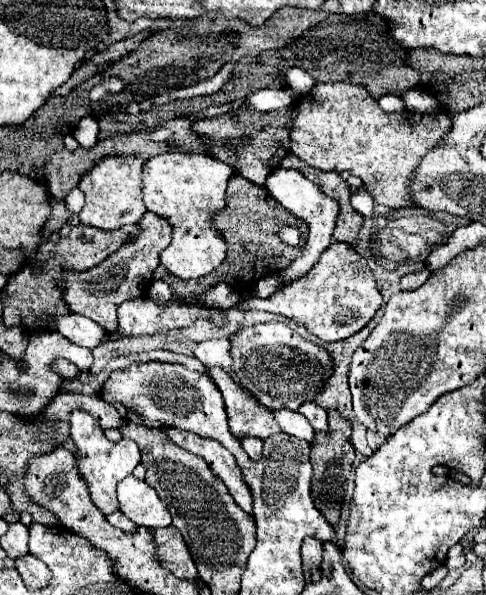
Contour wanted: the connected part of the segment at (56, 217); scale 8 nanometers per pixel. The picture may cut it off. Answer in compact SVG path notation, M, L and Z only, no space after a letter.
M50 198L50 204L52 204L52 214L50 214L48 224L46 224L46 228L44 228L46 238L48 238L52 232L58 232L58 230L72 218L72 212L68 212L68 208L64 206L64 202Z

